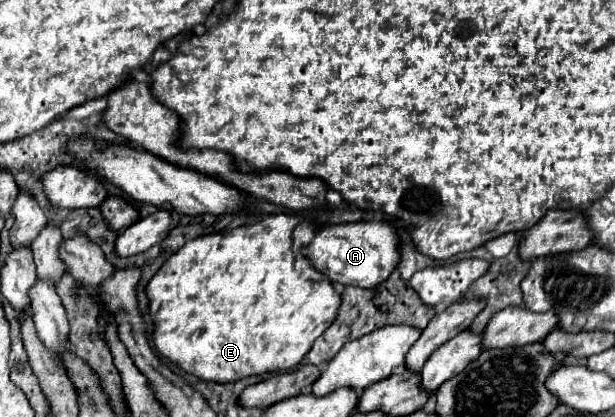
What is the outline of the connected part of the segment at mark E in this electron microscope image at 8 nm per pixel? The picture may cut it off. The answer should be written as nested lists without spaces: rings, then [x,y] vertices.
[[[270,215],[262,223],[192,239],[156,271],[156,277],[146,285],[146,297],[154,321],[152,345],[160,357],[176,363],[188,375],[214,383],[234,383],[250,375],[286,371],[302,361],[312,343],[334,321],[340,295],[320,271],[296,265],[296,261],[302,261],[300,249],[304,249],[304,241],[316,225],[306,219],[292,229],[292,225],[278,225],[276,217],[292,223],[292,217]]]

